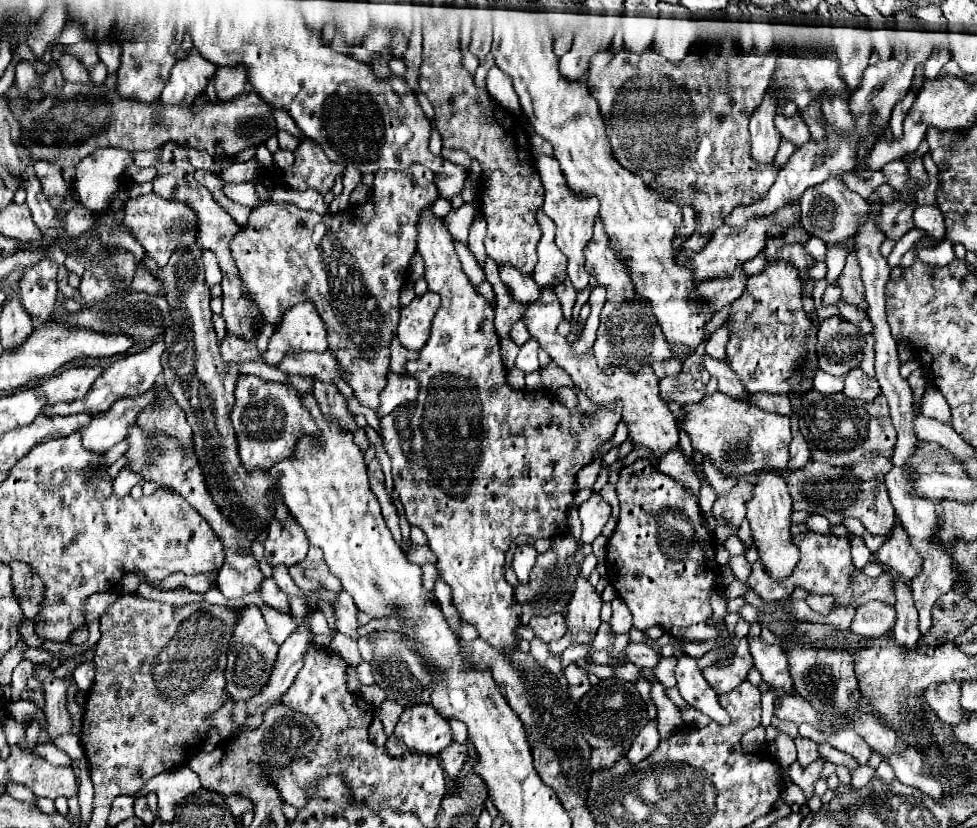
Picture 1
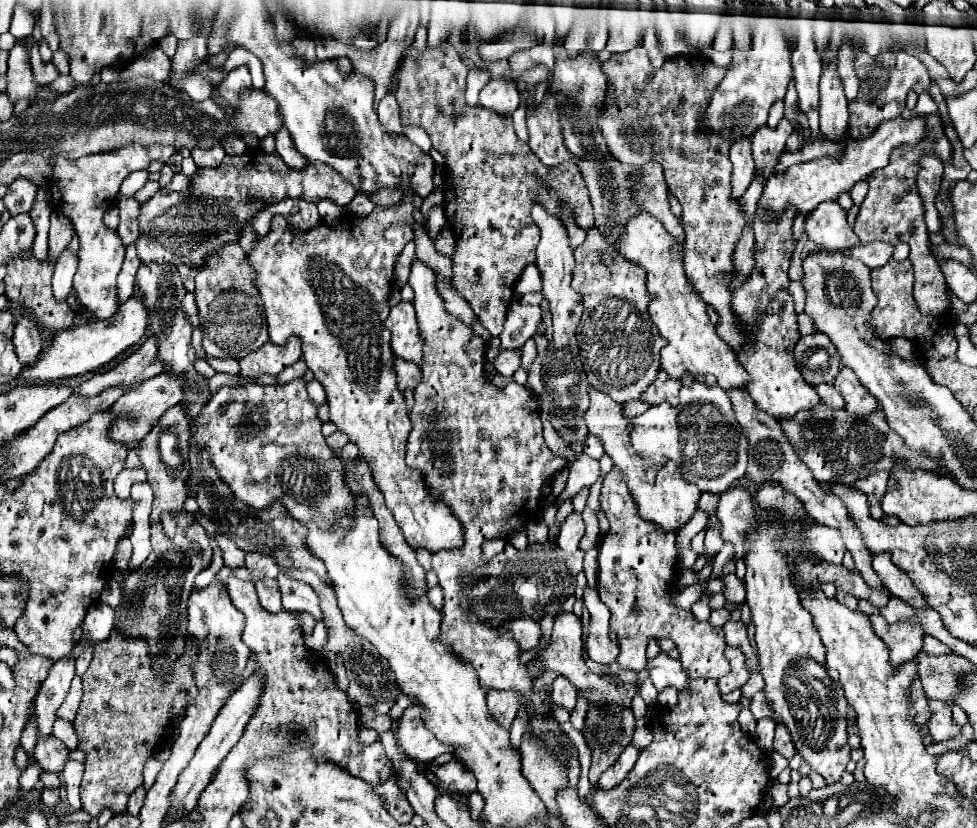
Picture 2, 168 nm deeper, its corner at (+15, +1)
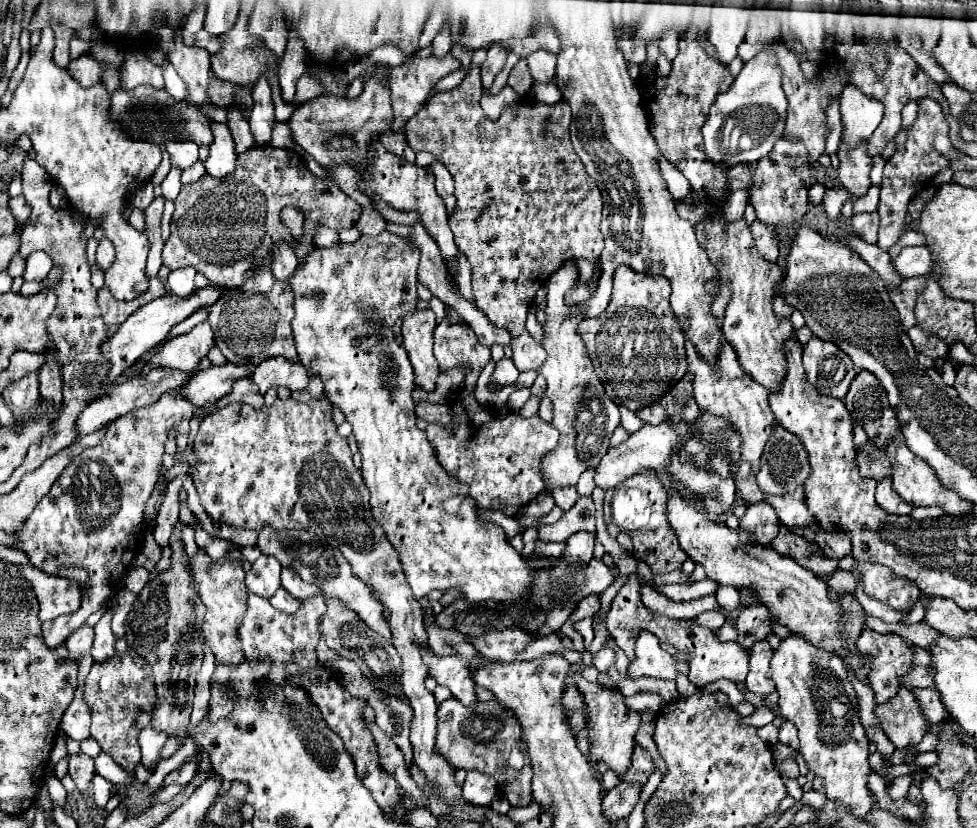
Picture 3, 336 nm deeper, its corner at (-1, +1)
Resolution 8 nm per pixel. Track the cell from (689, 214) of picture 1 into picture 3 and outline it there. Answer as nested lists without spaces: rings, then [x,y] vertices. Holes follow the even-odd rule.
[[[662,159],[660,163],[662,163],[660,167],[662,167],[664,179],[668,183],[668,191],[672,193],[672,197],[674,199],[688,197],[690,195],[690,183],[688,183],[688,179],[680,171],[676,171],[676,167],[668,159]]]

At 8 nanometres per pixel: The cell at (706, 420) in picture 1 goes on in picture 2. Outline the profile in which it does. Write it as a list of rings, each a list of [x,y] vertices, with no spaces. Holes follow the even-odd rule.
[[[694,381],[692,385],[680,389],[680,403],[676,407],[670,407],[670,403],[660,403],[650,407],[646,413],[634,417],[630,429],[630,441],[638,457],[644,461],[646,471],[658,471],[668,461],[674,461],[680,467],[684,479],[688,483],[696,483],[700,491],[706,493],[720,495],[726,489],[730,489],[736,479],[744,477],[746,463],[748,463],[748,453],[746,453],[748,439],[744,439],[744,433],[730,411],[730,397],[718,385],[708,389],[704,383]]]

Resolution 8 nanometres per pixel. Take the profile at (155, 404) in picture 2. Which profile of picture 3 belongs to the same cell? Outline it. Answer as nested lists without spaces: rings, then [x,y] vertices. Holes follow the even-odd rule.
[[[226,363],[222,367],[212,365],[208,369],[198,369],[196,373],[192,373],[192,377],[178,391],[194,407],[204,407],[216,403],[220,397],[230,393],[234,379],[250,375],[252,375],[250,367],[232,365],[232,363]]]

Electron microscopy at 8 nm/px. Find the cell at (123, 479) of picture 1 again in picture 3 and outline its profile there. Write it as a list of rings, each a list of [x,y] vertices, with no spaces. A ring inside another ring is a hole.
[[[144,567],[130,569],[130,571],[126,573],[126,583],[124,583],[124,589],[132,591],[132,593],[138,593],[138,591],[146,585],[148,577],[150,577],[150,573],[148,573]]]

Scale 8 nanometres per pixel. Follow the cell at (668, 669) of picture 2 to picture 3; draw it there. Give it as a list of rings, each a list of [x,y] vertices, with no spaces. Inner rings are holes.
[[[640,631],[636,639],[636,659],[628,667],[628,677],[654,677],[674,681],[678,675],[676,659],[660,647],[660,641],[650,631]]]

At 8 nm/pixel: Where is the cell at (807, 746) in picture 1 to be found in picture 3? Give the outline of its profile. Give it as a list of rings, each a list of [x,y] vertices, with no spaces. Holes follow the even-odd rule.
[[[784,721],[784,725],[780,727],[780,741],[788,747],[792,747],[794,751],[798,751],[798,737],[796,737],[796,727],[794,723]]]

